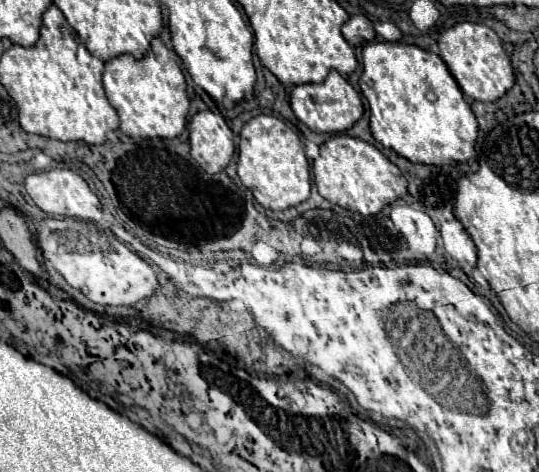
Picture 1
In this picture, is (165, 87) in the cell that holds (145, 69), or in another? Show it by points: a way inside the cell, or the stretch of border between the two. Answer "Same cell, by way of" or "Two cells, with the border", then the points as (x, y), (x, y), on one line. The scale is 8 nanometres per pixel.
Same cell, by way of (160, 85)

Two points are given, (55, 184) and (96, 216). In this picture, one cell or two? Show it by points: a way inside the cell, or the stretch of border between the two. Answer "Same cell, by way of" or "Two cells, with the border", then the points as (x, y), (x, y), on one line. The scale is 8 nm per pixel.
Same cell, by way of (72, 203)

